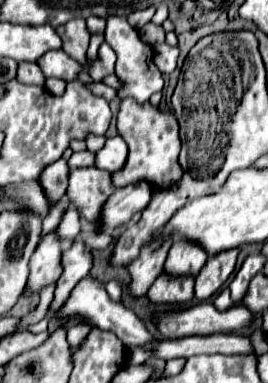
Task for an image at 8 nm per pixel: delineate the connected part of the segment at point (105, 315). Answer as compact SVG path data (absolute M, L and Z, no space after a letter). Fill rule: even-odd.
M86 276L82 278L82 282L76 284L76 288L72 290L72 294L68 296L68 300L58 308L54 310L54 314L50 312L48 308L48 314L56 320L66 320L66 318L72 318L72 316L78 316L78 318L84 318L88 320L90 324L98 326L100 330L108 330L108 332L114 332L126 346L142 346L142 342L150 342L154 340L150 336L150 332L144 328L144 324L140 322L140 318L130 310L126 308L122 302L114 302L110 300L108 292L104 290L104 284L92 276Z

